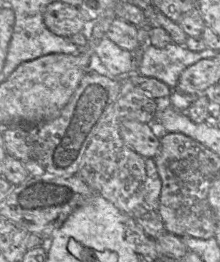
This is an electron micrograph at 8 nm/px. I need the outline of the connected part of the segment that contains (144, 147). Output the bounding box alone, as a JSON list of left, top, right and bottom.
[120,120,160,158]

